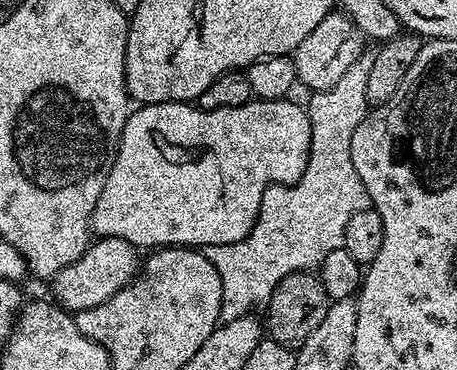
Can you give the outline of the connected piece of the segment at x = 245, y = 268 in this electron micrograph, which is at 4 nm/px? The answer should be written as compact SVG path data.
M372 52L362 53L358 61L347 67L343 79L339 79L335 87L322 89L310 96L313 98L310 99L309 105L307 104L307 112L311 123L311 147L309 162L303 175L293 185L272 185L265 192L257 221L239 243L208 246L207 256L211 259L215 271L219 271L223 287L222 322L252 314L253 305L259 304L260 301L262 304L287 275L320 270L323 259L327 259L331 251L345 248L345 232L351 215L370 208L367 187L363 187L363 179L359 179L355 163L351 163L351 135L355 135L355 127L363 123L366 113L371 108L367 99L367 74L371 71L372 62Z

